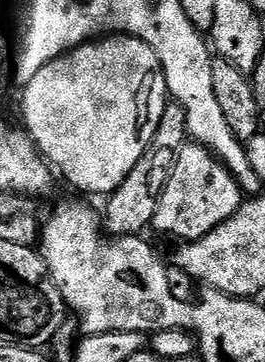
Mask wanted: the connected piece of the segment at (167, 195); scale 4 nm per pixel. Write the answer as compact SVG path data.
M187 143L178 150L172 175L162 192L153 228L179 237L179 242L198 241L208 235L220 223L224 223L241 207L244 200L238 180L227 171L223 161L218 160L205 145Z

